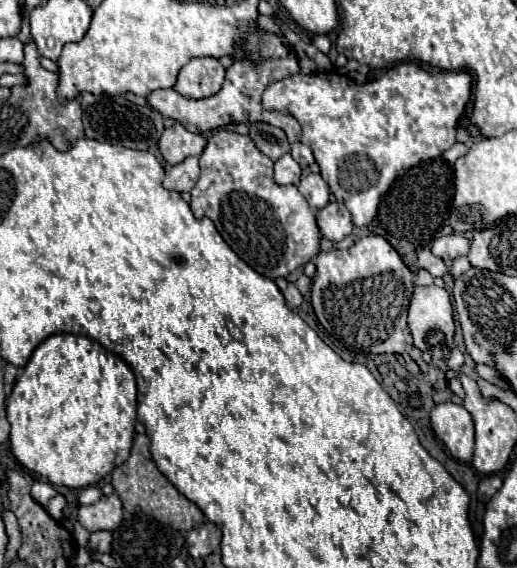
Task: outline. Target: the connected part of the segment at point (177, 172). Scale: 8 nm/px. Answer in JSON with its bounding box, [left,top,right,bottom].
[164,157,200,191]

